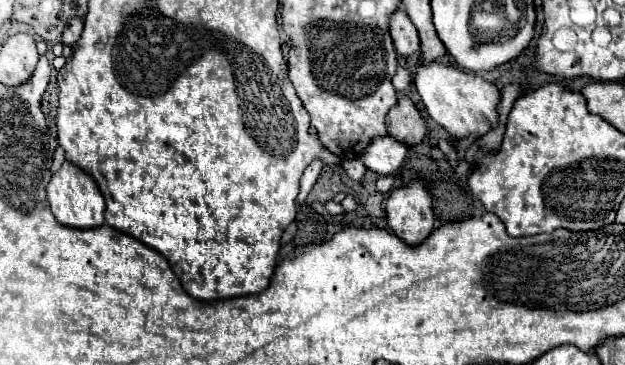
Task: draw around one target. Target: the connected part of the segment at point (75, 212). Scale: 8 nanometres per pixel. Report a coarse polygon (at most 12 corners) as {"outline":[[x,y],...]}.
{"outline":[[64,162],[48,192],[52,214],[72,228],[104,224],[94,178]]}

